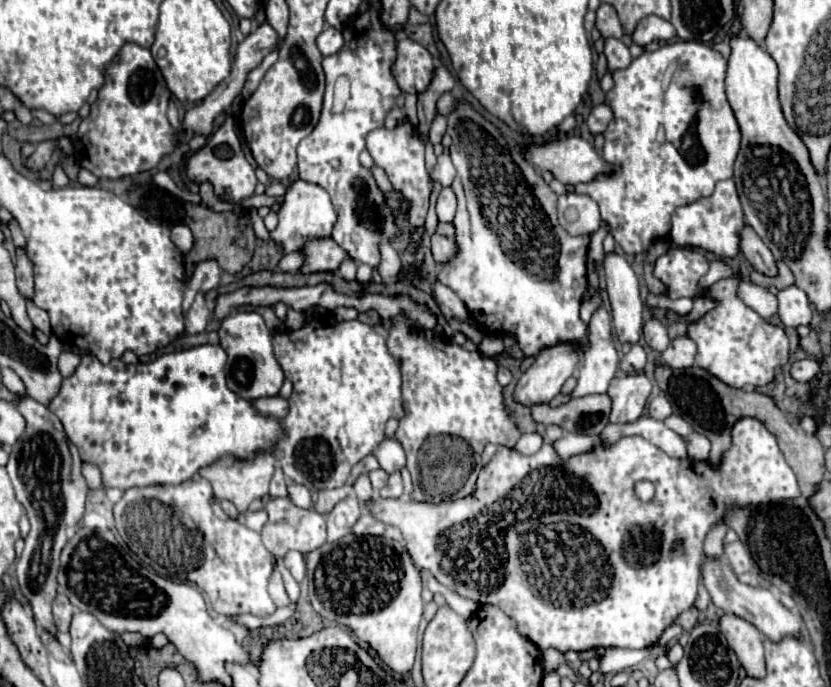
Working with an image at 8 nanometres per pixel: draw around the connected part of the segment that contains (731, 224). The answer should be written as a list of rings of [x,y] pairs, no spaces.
[[[723,180],[707,198],[679,206],[671,218],[671,240],[677,246],[693,246],[713,252],[719,258],[733,258],[739,252],[739,228],[745,224],[741,202],[733,180]]]

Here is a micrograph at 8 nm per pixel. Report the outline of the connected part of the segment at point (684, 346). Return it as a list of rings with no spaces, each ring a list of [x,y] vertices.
[[[679,336],[679,338],[675,338],[675,340],[667,346],[667,350],[661,354],[661,358],[663,358],[663,362],[665,362],[669,368],[681,370],[681,368],[693,366],[695,350],[697,350],[697,348],[695,348],[695,342],[693,342],[693,340],[689,340],[687,336]]]

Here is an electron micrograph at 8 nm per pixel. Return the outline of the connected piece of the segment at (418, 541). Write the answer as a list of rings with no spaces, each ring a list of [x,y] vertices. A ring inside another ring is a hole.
[[[743,418],[733,426],[733,444],[727,450],[727,456],[723,456],[723,464],[719,468],[711,468],[711,464],[701,462],[701,460],[675,460],[667,456],[663,450],[659,450],[655,444],[647,442],[641,436],[625,436],[621,438],[615,446],[611,448],[597,448],[589,454],[573,456],[569,460],[561,460],[557,452],[553,450],[551,444],[541,446],[541,450],[533,456],[523,456],[517,450],[497,446],[497,444],[487,444],[483,452],[483,468],[475,484],[475,492],[471,496],[459,498],[459,500],[441,500],[441,502],[415,502],[415,500],[393,500],[393,498],[373,498],[369,502],[361,502],[365,510],[369,510],[377,520],[385,524],[393,524],[401,530],[403,540],[407,544],[407,550],[415,562],[417,568],[427,568],[433,572],[433,576],[445,584],[447,588],[455,590],[459,596],[481,602],[481,604],[491,604],[501,608],[509,618],[515,620],[517,630],[529,638],[533,644],[537,644],[541,650],[545,648],[557,648],[561,652],[567,650],[589,650],[589,648],[645,648],[657,642],[661,632],[673,624],[673,620],[689,610],[695,604],[697,598],[697,580],[699,580],[699,560],[703,556],[703,540],[709,528],[723,520],[727,510],[731,506],[745,506],[745,504],[767,504],[767,502],[779,502],[787,498],[799,496],[797,480],[789,464],[783,460],[783,454],[779,452],[777,440],[759,424],[759,420]],[[639,480],[649,480],[657,486],[657,494],[653,502],[641,502],[635,498],[633,486]],[[675,540],[691,540],[691,546],[679,546],[675,548]]]

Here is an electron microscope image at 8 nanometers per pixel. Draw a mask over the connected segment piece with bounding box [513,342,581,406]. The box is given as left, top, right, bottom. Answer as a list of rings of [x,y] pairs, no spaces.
[[[559,344],[535,356],[533,366],[519,378],[513,398],[523,406],[549,404],[563,382],[579,368],[581,348],[577,344]]]

